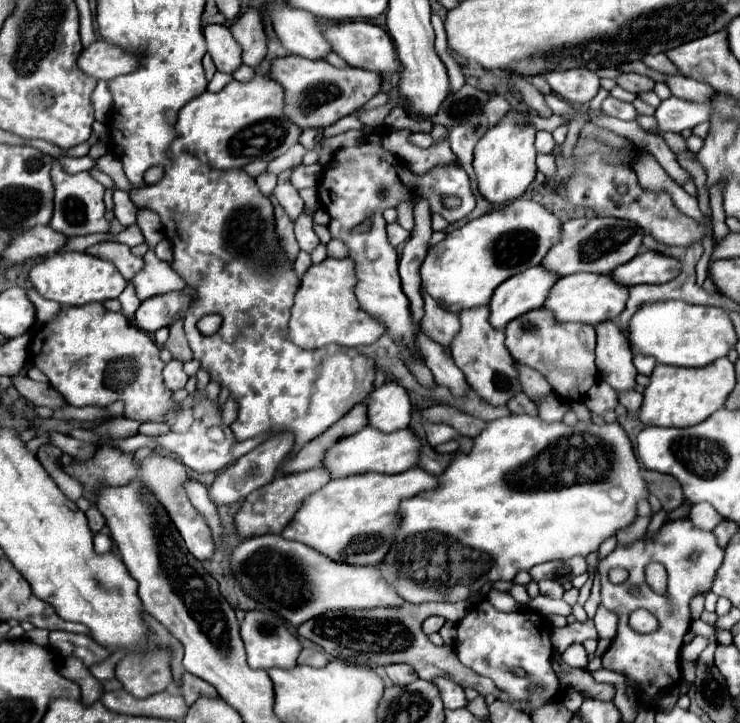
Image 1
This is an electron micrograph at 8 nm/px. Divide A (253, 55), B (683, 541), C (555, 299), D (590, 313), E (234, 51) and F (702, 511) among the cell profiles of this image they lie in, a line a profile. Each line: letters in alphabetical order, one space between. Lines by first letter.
A
B
C D
E
F

